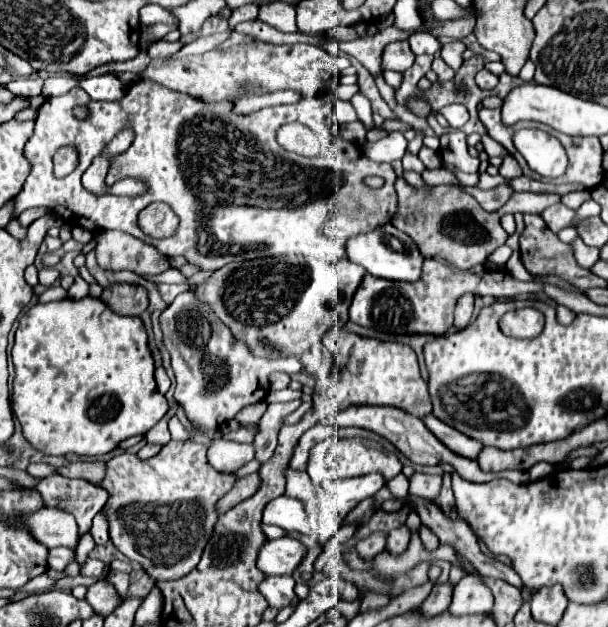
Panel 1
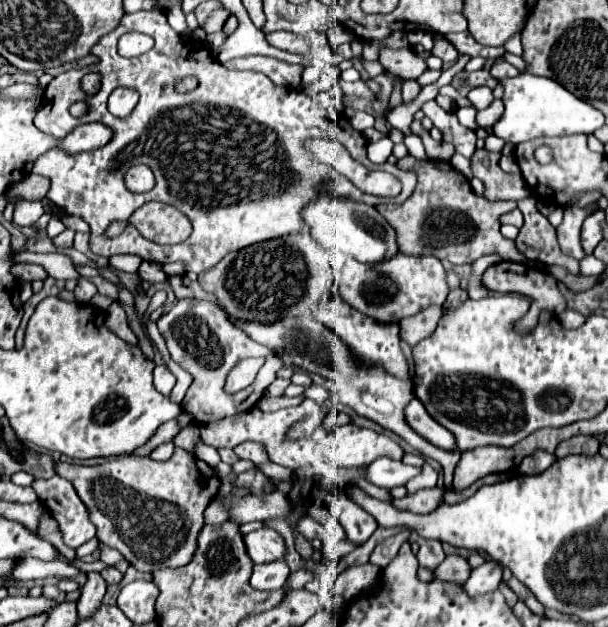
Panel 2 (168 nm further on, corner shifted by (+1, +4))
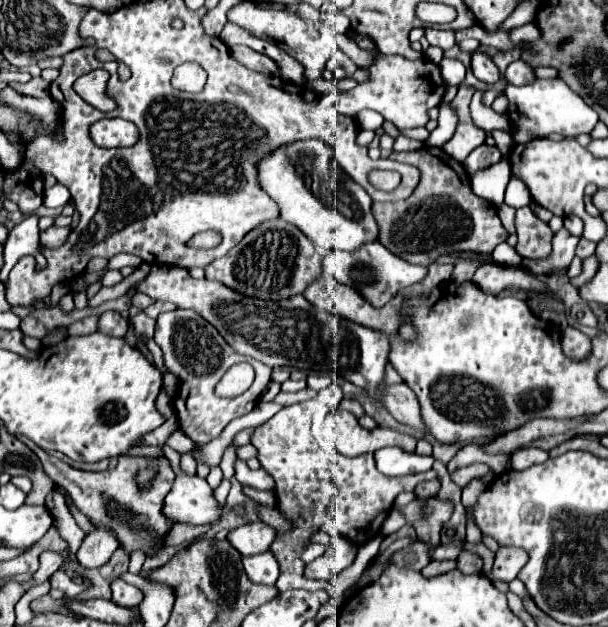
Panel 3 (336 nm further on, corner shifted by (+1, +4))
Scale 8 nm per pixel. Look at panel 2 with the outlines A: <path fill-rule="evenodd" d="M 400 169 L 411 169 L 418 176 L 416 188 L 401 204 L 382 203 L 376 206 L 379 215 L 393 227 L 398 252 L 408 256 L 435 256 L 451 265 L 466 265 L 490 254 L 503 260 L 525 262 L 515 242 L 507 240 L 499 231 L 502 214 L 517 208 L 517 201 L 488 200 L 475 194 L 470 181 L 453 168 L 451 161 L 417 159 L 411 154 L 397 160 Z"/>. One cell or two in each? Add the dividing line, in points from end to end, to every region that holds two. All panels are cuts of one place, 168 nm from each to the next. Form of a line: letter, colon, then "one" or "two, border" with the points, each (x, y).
A: one

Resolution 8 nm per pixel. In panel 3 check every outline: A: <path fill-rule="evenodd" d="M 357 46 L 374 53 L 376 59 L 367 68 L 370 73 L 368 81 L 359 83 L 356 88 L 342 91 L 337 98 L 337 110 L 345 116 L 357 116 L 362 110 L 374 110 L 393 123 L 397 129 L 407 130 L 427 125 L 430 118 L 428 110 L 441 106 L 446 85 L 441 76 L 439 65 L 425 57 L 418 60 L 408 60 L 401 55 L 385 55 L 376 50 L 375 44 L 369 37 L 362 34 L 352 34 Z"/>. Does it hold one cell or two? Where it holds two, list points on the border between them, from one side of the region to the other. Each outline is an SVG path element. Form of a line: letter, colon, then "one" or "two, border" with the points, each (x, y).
A: one

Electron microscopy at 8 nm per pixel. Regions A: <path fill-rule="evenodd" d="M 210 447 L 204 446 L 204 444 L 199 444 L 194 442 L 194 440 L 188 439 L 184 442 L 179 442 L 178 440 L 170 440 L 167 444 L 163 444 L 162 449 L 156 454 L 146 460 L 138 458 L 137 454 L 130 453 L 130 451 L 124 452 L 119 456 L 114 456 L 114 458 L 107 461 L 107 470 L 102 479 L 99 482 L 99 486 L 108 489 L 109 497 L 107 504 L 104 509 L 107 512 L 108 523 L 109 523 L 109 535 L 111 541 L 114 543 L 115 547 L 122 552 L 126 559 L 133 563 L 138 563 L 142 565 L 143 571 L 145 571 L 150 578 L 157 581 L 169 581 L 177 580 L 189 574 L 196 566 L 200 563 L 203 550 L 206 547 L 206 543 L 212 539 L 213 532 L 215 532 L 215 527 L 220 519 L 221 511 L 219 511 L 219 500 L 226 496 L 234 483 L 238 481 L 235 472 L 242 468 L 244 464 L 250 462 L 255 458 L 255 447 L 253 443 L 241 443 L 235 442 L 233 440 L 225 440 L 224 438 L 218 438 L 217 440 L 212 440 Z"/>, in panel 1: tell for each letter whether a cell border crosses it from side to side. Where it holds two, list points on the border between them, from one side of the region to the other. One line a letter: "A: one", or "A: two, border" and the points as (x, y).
A: two, border (208, 448), (206, 450), (207, 459), (218, 470), (232, 471), (234, 473)

